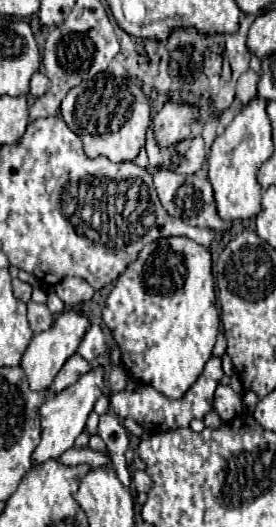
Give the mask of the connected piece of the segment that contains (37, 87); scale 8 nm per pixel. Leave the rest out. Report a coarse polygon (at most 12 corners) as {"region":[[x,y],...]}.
{"region":[[43,72],[31,78],[31,94],[37,98],[49,90],[51,82]]}

